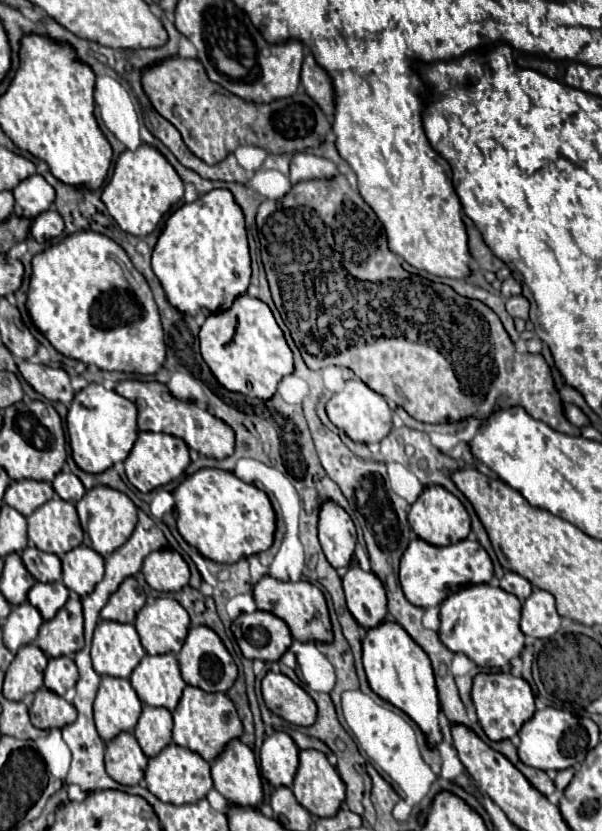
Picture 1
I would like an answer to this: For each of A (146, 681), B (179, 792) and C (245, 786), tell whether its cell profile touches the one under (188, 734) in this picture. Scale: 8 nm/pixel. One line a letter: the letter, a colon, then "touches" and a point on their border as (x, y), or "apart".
A: touches (180, 698)
B: touches (193, 750)
C: touches (224, 746)

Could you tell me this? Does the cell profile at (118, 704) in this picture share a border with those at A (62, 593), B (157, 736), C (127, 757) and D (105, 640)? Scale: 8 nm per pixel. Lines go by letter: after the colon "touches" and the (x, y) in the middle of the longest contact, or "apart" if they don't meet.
A: apart
B: touches (138, 718)
C: touches (118, 733)
D: touches (115, 676)

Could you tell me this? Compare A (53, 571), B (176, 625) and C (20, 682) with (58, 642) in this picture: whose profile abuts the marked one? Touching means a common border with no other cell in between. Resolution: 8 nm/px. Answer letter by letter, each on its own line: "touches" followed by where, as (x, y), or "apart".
A: apart
B: apart
C: touches (41, 649)

